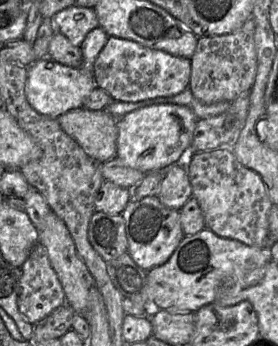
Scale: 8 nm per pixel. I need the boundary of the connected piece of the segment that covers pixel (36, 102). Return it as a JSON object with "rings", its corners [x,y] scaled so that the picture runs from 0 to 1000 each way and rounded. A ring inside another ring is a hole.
{"rings":[[[345,78],[327,87],[284,133],[295,147],[299,185],[288,197],[223,188],[173,162],[126,176],[101,199],[90,275],[122,318],[183,341],[209,341],[230,327],[299,309],[306,286],[345,251],[338,231],[342,171],[388,118],[385,95]]]}

